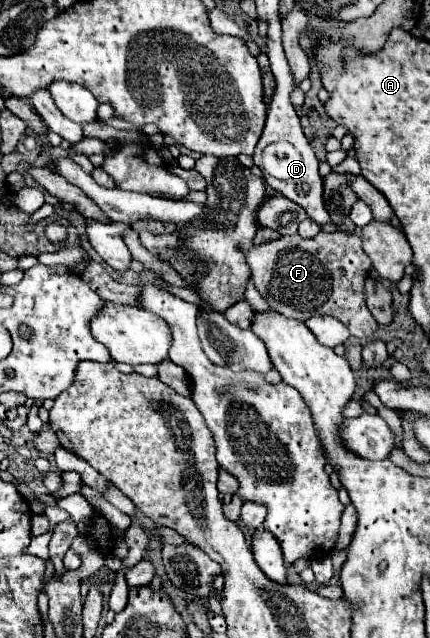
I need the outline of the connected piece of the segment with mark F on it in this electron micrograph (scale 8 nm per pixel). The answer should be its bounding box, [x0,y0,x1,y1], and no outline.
[246,232,378,338]

